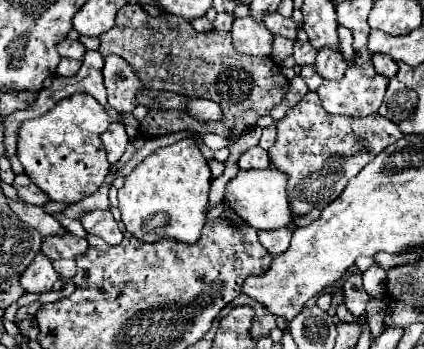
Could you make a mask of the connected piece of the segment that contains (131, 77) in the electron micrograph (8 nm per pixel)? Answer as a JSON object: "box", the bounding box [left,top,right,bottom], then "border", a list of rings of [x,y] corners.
{"box":[102,56,144,112],"border":[[[108,56],[102,74],[108,90],[108,104],[118,112],[132,112],[138,106],[136,96],[144,90],[138,74],[120,56]]]}

